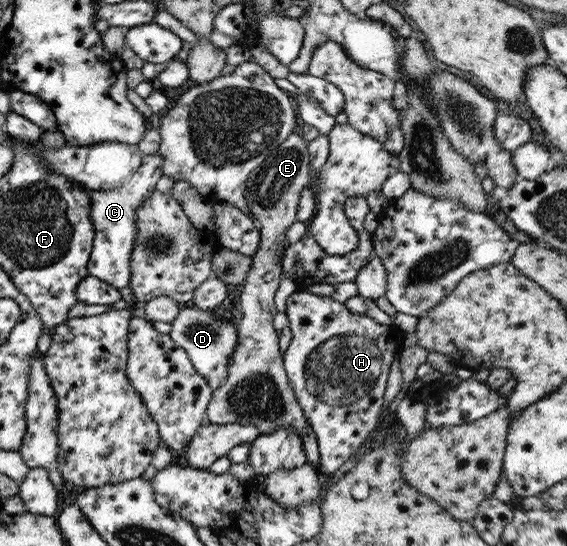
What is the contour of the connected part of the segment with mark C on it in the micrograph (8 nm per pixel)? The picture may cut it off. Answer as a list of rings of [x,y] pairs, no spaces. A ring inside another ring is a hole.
[[[156,152],[148,156],[143,155],[136,173],[127,177],[122,185],[112,191],[88,190],[84,189],[82,184],[78,184],[80,190],[90,198],[89,220],[94,230],[92,248],[87,262],[88,276],[96,277],[114,289],[127,286],[130,276],[130,250],[136,236],[135,210],[155,191],[155,184],[161,176],[162,157]]]

